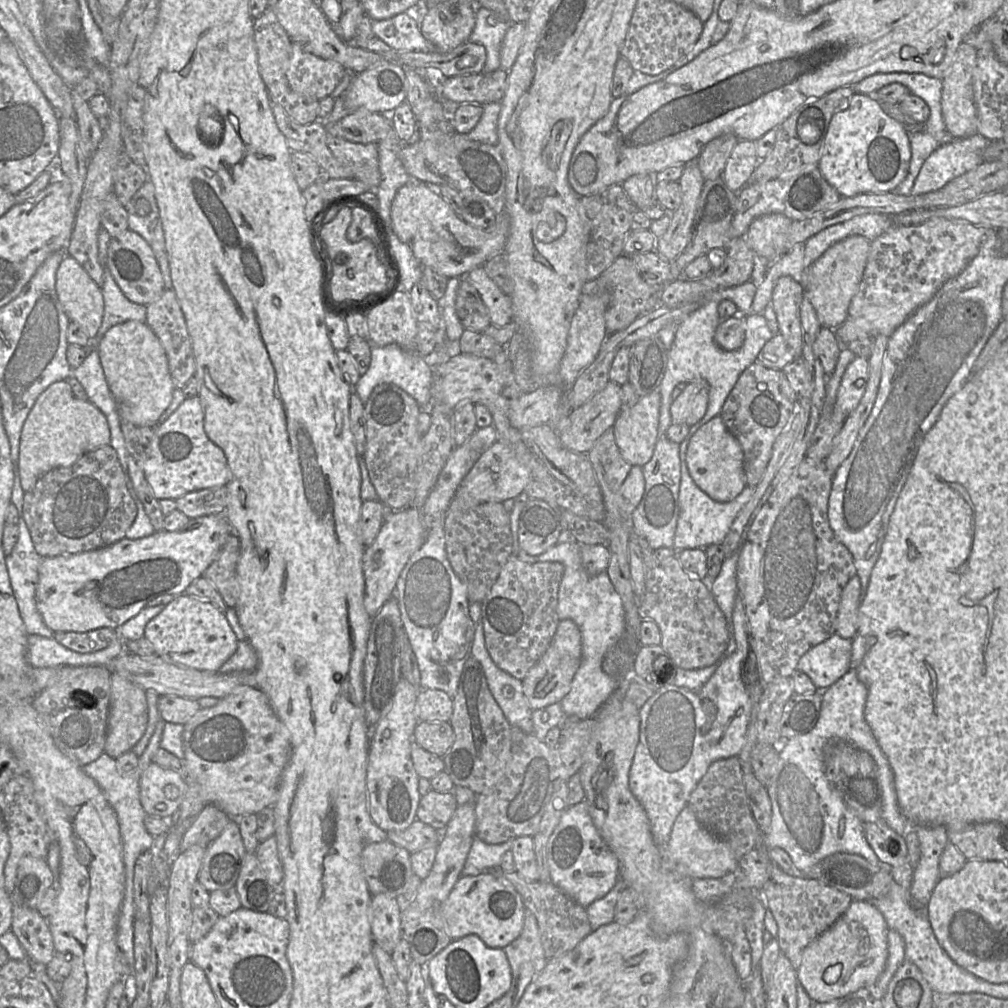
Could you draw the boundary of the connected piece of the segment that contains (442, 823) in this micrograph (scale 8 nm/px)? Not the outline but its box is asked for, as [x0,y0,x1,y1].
[416,789,457,833]

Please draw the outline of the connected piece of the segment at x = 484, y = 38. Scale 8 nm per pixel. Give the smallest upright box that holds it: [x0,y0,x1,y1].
[468,6,511,73]

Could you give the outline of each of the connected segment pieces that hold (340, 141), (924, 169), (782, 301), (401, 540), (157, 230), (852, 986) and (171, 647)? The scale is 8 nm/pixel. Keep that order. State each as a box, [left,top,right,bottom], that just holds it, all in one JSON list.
[[326,133,381,190],[911,133,990,196],[771,276,804,357],[362,507,426,617],[125,177,173,289],[797,900,888,1003],[144,594,239,672]]

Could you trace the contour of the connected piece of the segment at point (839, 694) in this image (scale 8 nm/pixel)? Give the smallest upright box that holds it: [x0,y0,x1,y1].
[760,669,913,876]

